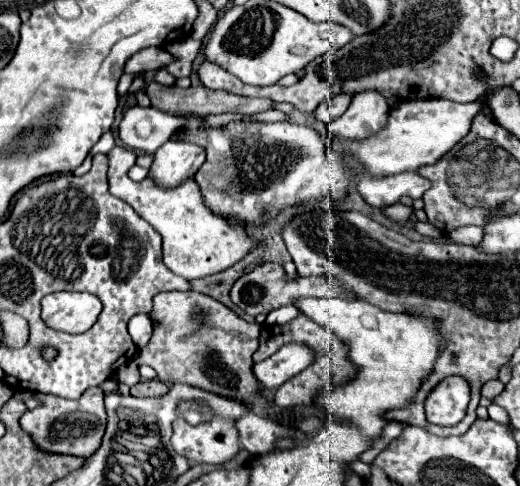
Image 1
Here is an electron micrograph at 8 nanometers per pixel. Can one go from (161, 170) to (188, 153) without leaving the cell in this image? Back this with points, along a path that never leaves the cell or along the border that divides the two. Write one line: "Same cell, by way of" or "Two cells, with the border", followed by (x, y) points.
Same cell, by way of (166, 162)

